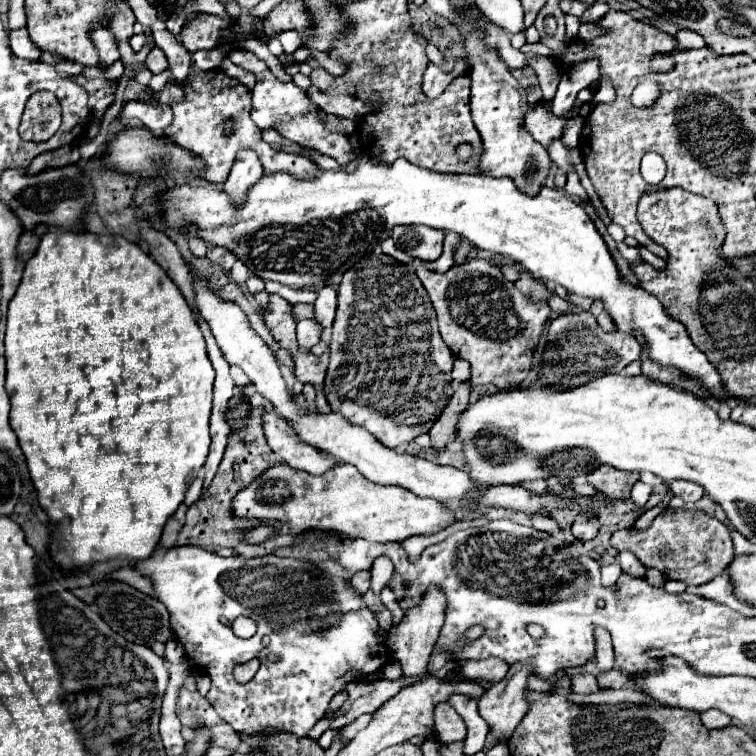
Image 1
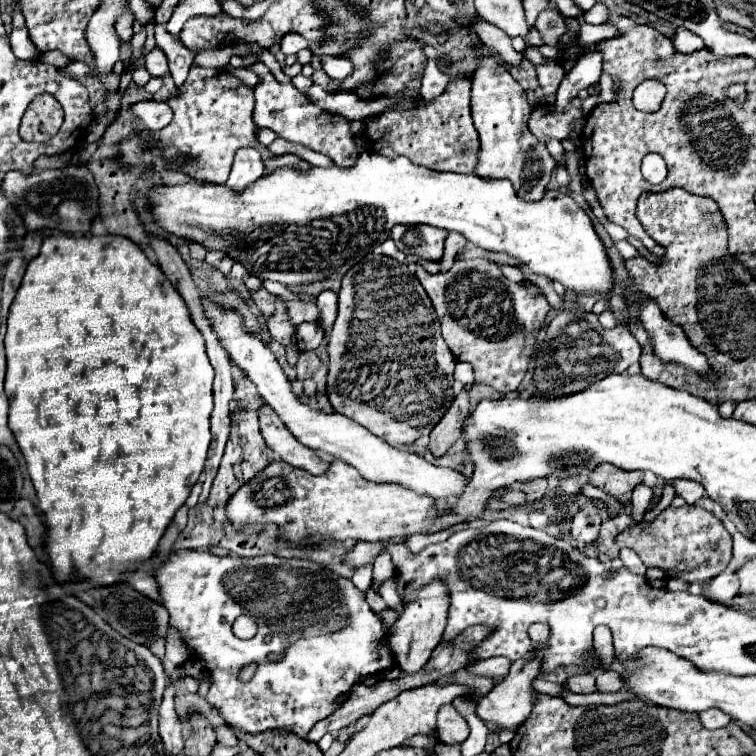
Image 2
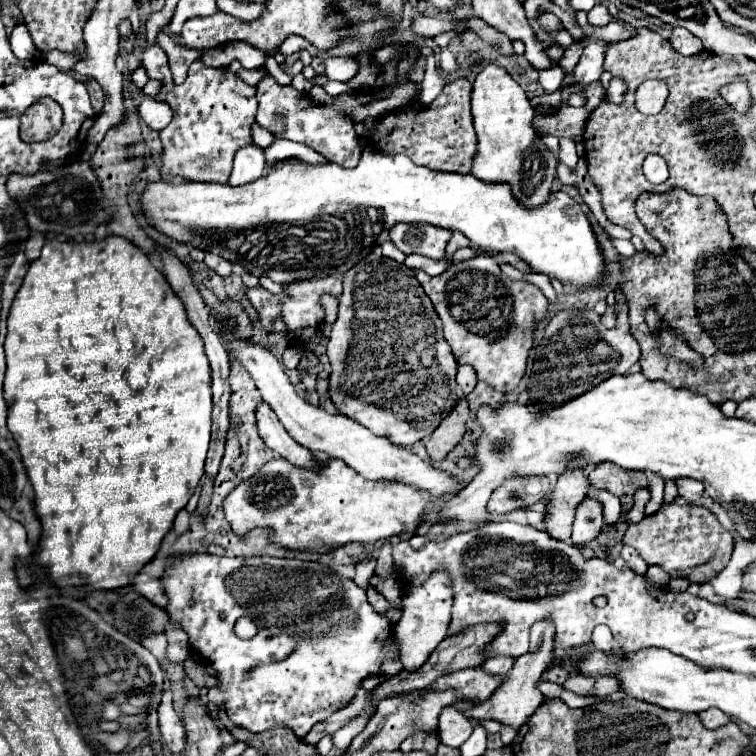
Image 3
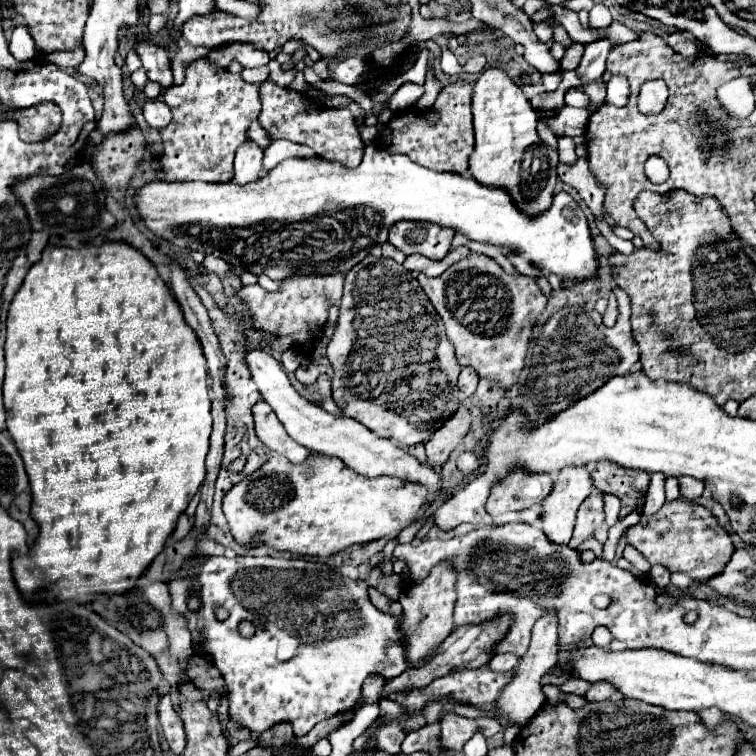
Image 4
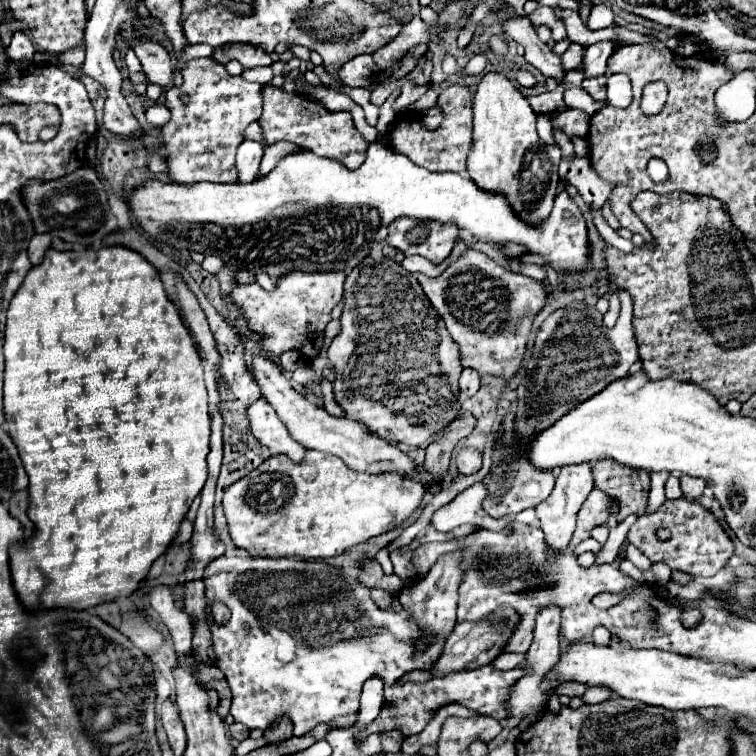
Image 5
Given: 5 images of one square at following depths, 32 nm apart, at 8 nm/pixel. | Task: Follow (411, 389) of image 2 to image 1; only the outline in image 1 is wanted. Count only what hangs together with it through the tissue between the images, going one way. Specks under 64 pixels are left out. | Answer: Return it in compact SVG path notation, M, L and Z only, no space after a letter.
M370 254L370 256L364 256L362 260L358 260L356 266L352 266L344 274L342 284L338 288L338 310L336 310L336 320L334 320L334 326L332 326L332 340L330 340L330 364L328 364L326 382L324 382L324 394L326 394L326 400L332 408L332 412L344 416L348 422L352 422L356 426L362 426L364 430L374 434L378 438L378 442L382 442L384 446L396 448L400 444L406 444L406 442L414 440L420 432L428 432L426 428L432 426L434 418L444 408L444 394L452 394L452 384L450 384L452 382L452 378L450 378L452 364L454 364L454 354L448 350L448 346L440 338L438 324L436 324L436 312L432 310L428 292L424 290L422 282L414 274L414 270L410 270L406 264L400 264L392 256Z

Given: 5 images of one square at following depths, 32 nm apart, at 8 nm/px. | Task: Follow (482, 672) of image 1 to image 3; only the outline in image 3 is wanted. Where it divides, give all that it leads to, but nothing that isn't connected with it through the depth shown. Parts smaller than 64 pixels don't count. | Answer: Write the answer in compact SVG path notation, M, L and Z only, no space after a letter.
M494 656L494 658L488 658L486 662L482 662L480 666L476 666L478 670L482 672L488 672L492 676L506 676L508 670L512 668L514 664L514 658L506 658L506 656Z

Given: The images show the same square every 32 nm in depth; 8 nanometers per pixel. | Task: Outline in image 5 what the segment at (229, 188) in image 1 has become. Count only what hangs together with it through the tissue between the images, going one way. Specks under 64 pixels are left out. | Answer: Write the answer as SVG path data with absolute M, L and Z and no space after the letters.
M246 140L236 154L236 170L238 170L238 182L248 184L254 182L260 176L260 160L262 160L262 146L258 142Z

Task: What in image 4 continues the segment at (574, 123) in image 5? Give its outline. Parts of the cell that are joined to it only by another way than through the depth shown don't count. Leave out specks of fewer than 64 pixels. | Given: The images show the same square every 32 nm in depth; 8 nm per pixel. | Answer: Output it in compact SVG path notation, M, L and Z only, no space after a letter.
M560 108L554 116L544 118L548 128L554 132L554 136L582 136L586 130L586 122L590 118L590 112L586 108Z

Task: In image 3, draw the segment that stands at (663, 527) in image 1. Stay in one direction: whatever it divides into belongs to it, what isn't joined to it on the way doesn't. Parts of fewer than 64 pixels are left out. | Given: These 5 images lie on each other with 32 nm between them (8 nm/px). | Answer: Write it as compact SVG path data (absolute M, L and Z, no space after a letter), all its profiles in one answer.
M694 504L664 505L654 516L630 524L622 544L632 546L648 566L660 566L668 574L680 574L694 584L704 584L718 576L732 556L732 534L722 528L710 510Z

